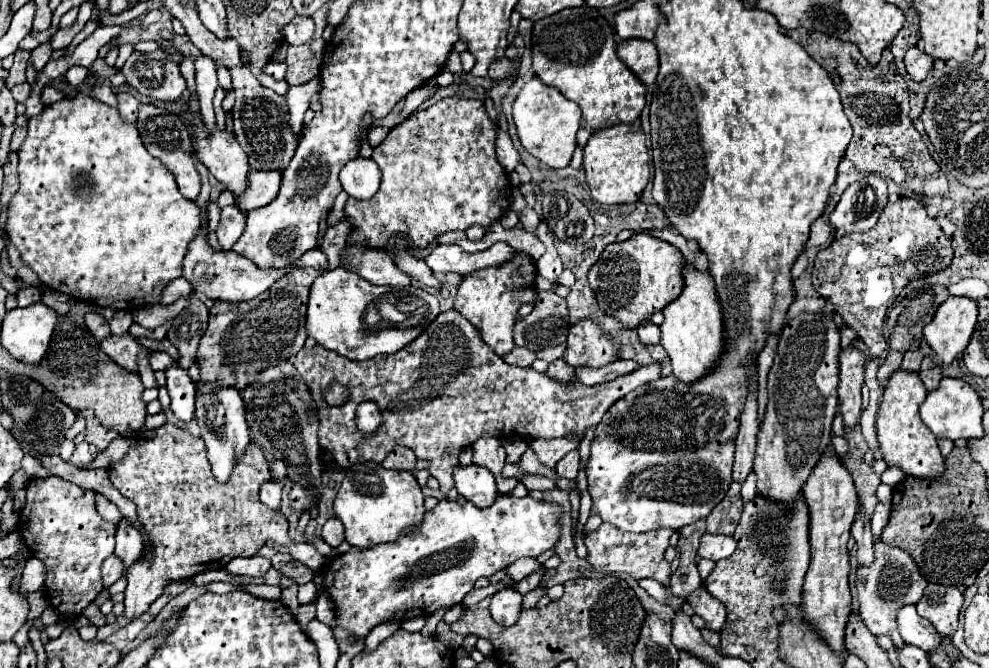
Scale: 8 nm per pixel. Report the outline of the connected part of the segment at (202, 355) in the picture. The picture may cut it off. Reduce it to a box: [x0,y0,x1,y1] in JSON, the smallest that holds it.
[195,268,319,390]

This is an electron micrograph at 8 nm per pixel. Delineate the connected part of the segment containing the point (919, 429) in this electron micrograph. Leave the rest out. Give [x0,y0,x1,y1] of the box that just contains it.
[877,370,945,480]

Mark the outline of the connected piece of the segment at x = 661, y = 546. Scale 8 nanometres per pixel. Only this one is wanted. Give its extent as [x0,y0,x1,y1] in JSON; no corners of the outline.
[583,524,671,584]

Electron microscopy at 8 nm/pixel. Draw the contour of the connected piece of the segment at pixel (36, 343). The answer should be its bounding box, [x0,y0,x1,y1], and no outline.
[1,302,57,364]

